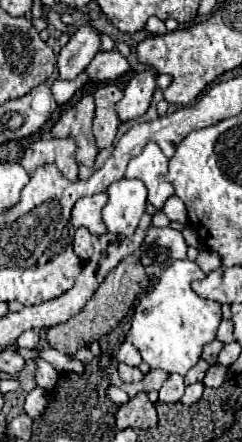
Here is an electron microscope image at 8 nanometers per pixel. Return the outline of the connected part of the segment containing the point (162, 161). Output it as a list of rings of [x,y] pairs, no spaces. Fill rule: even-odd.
[[[148,142],[144,150],[128,162],[126,178],[138,178],[148,188],[148,202],[162,210],[164,202],[174,194],[174,186],[168,180],[168,158],[154,142]]]

